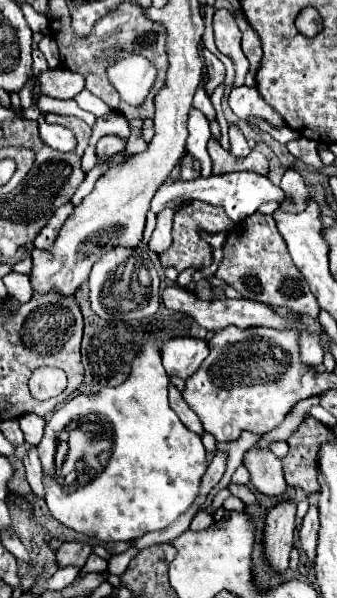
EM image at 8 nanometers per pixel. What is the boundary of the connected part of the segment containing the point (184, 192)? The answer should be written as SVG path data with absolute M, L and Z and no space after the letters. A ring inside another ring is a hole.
M232 172L232 174L222 174L222 176L198 178L198 180L190 180L190 182L168 180L154 194L154 198L150 202L150 210L154 214L158 214L166 208L174 208L176 204L180 204L184 200L202 200L202 202L220 206L220 208L226 210L226 214L234 222L242 222L242 218L248 218L250 214L254 214L260 208L260 204L270 202L270 200L282 202L284 192L278 186L274 186L266 176L260 176L260 174L254 174L254 172Z

